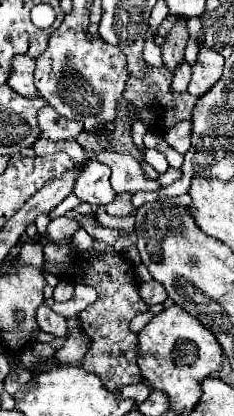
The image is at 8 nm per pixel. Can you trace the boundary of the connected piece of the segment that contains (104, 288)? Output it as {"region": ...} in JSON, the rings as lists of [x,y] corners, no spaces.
{"region":[[[94,240],[92,250],[98,252],[100,256],[88,258],[80,266],[76,266],[76,264],[56,266],[44,258],[44,270],[58,278],[70,278],[74,284],[92,286],[98,292],[98,300],[78,314],[80,326],[86,332],[86,336],[90,338],[90,350],[82,358],[82,368],[86,372],[100,376],[102,384],[108,390],[118,390],[122,386],[142,382],[142,376],[140,376],[140,370],[136,364],[138,336],[128,330],[128,324],[136,314],[146,312],[148,306],[138,296],[138,280],[136,280],[132,268],[126,268],[124,262],[120,262],[118,252],[100,240]]]}

